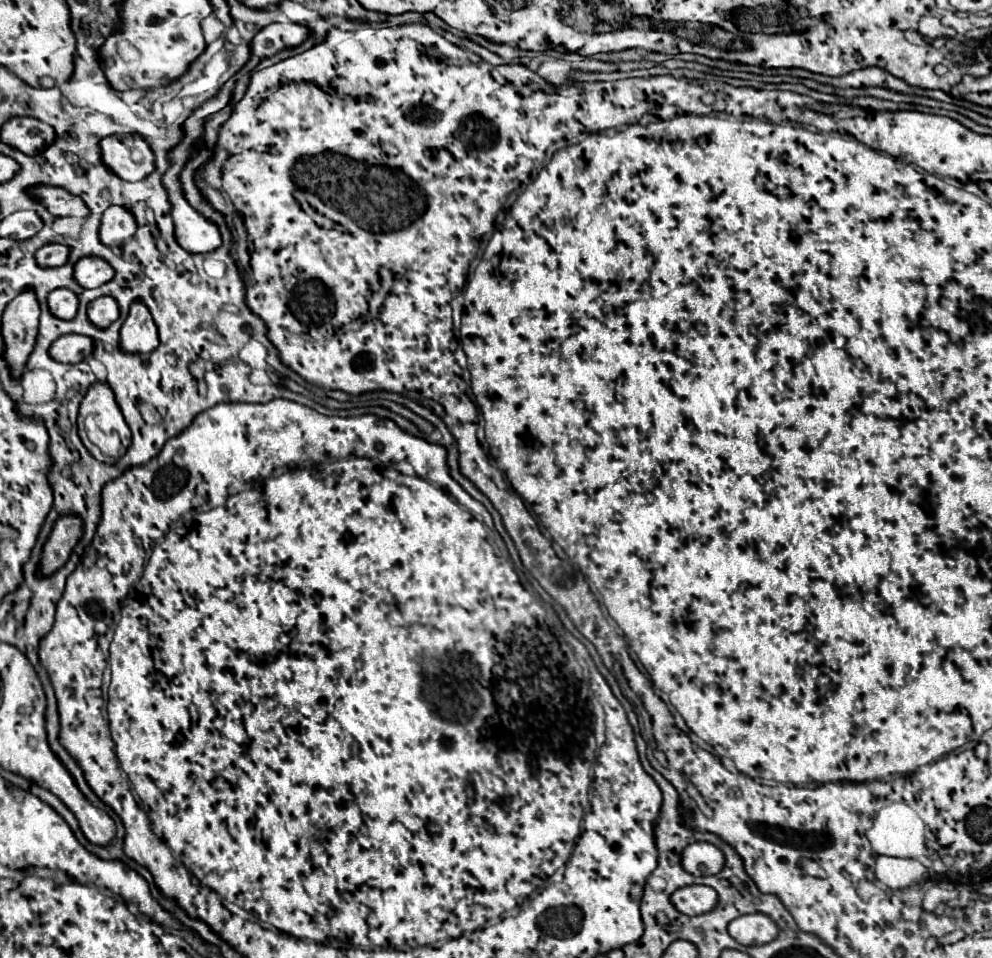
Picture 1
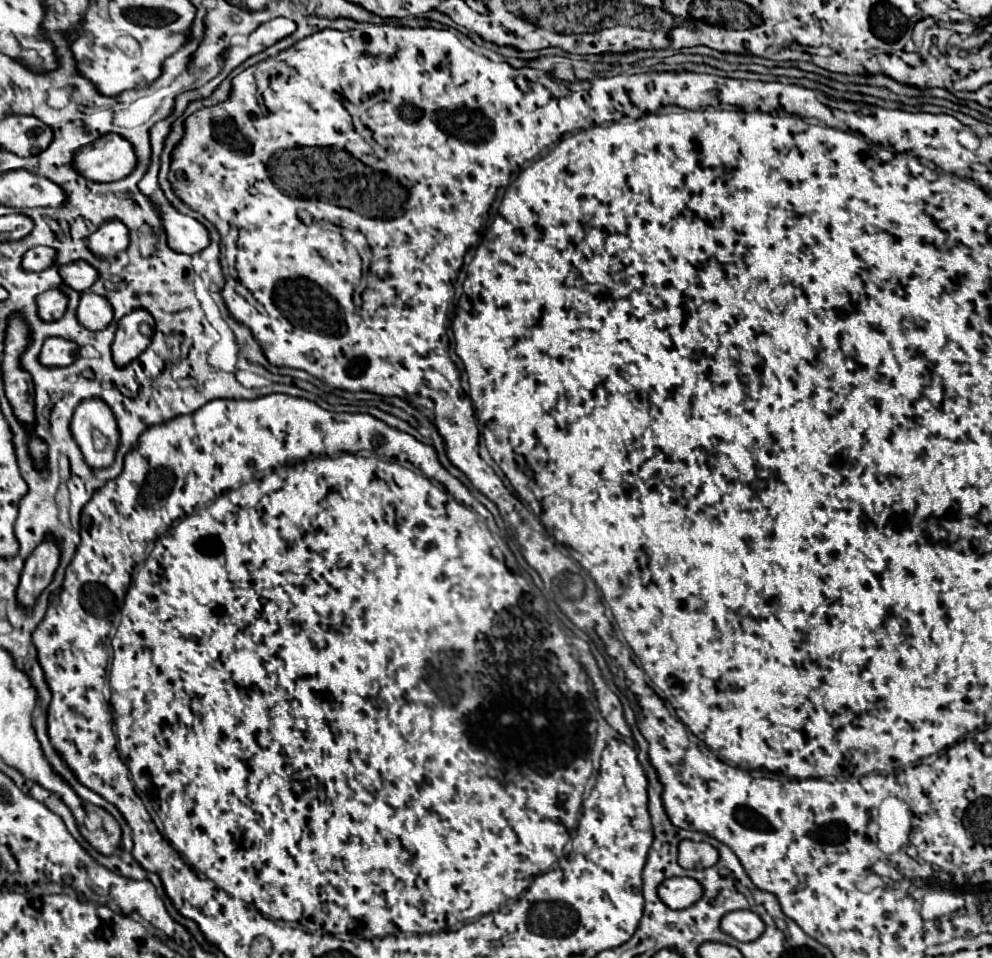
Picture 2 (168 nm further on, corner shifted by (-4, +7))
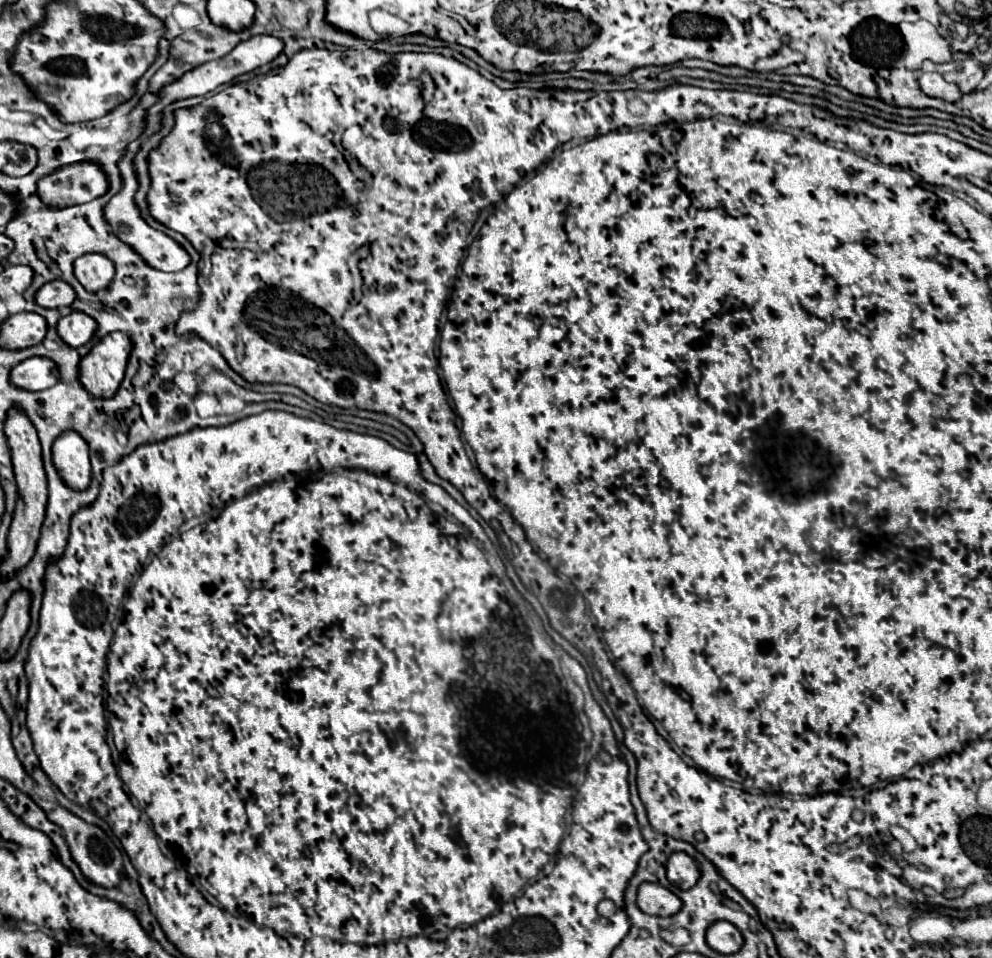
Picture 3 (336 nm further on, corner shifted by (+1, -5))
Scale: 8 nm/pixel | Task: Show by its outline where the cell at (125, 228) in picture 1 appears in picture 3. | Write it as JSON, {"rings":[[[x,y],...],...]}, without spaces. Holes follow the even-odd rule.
{"rings":[[[85,254],[75,260],[75,278],[87,292],[97,292],[107,288],[115,276],[113,262],[101,254]]]}

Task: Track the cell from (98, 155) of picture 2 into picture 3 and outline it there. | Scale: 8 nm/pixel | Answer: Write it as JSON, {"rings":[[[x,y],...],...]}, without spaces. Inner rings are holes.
{"rings":[[[93,162],[63,166],[37,182],[37,194],[49,208],[67,208],[85,204],[107,190],[105,172]]]}

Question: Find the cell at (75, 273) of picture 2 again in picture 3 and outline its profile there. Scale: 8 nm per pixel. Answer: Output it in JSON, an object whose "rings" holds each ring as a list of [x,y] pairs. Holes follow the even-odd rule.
{"rings":[[[57,280],[43,284],[35,294],[35,302],[43,308],[63,308],[63,306],[69,306],[73,300],[75,300],[73,288]]]}

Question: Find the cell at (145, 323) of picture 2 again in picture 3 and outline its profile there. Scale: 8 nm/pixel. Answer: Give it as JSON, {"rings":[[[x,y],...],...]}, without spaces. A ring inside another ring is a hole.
{"rings":[[[111,332],[97,342],[79,362],[79,382],[95,398],[113,398],[127,366],[131,342],[121,332]]]}

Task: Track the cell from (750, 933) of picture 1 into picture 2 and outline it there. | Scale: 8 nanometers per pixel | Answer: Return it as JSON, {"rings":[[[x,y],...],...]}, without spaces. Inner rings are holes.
{"rings":[[[752,910],[730,912],[730,914],[726,914],[726,918],[722,918],[720,926],[722,926],[722,932],[730,934],[732,938],[736,938],[740,942],[758,940],[766,928],[762,918]]]}

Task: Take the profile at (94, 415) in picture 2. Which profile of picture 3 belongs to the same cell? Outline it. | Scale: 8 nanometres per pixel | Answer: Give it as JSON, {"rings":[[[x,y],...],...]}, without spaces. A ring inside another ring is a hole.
{"rings":[[[73,430],[61,434],[51,448],[53,466],[59,478],[73,490],[85,490],[91,478],[91,462],[89,462],[89,448],[79,434]]]}

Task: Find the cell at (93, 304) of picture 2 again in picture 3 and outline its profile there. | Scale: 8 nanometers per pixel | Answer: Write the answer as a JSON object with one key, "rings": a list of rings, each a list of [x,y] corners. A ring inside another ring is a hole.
{"rings":[[[75,310],[61,316],[61,320],[57,322],[59,338],[65,344],[69,344],[71,348],[79,348],[79,346],[87,344],[93,338],[95,328],[97,328],[97,324],[93,322],[93,318],[89,318],[87,314],[75,312]]]}

